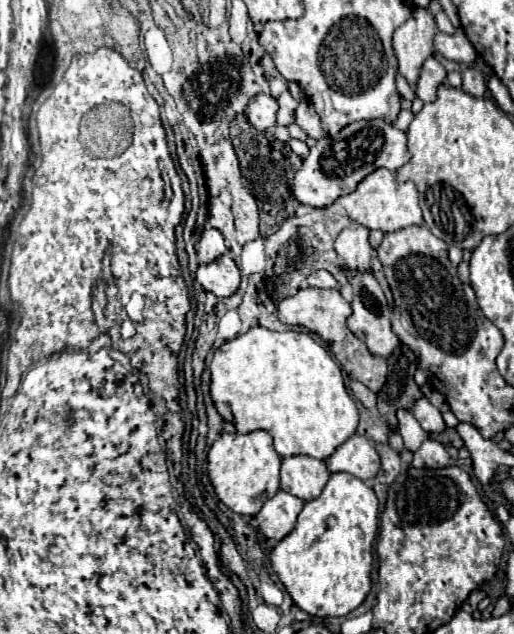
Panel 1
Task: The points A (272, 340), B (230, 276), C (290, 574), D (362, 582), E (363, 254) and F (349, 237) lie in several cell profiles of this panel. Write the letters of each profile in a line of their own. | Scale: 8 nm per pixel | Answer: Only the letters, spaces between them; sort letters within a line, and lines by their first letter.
A
B
C D
E F

